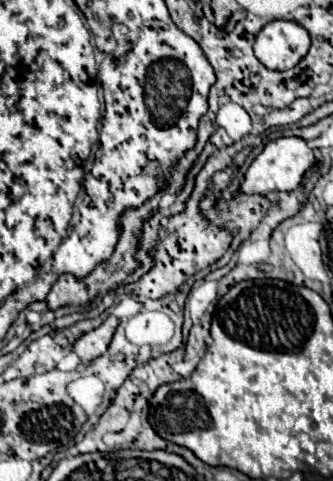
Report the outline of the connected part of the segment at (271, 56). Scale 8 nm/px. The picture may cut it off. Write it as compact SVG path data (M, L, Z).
M272 20L254 40L254 54L268 70L290 70L308 50L310 36L294 20Z

